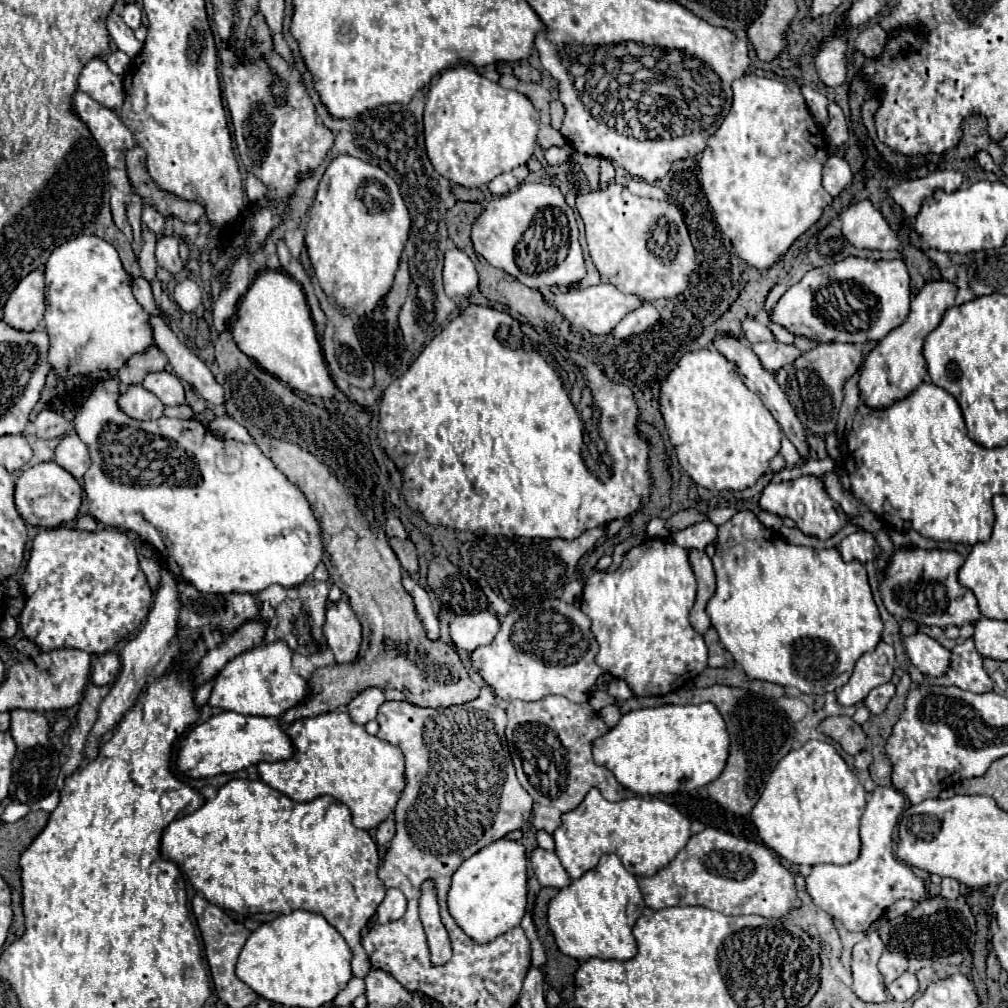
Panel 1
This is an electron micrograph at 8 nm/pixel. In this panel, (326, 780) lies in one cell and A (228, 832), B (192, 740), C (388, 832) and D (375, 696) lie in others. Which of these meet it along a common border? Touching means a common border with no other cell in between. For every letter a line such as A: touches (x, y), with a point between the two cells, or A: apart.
A: touches (314, 799)
B: touches (283, 759)
C: touches (383, 821)
D: touches (352, 718)

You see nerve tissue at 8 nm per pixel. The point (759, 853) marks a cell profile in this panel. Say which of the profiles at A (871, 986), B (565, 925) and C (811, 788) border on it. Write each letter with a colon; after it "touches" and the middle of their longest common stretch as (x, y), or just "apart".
A: apart
B: touches (641, 891)
C: touches (771, 849)

